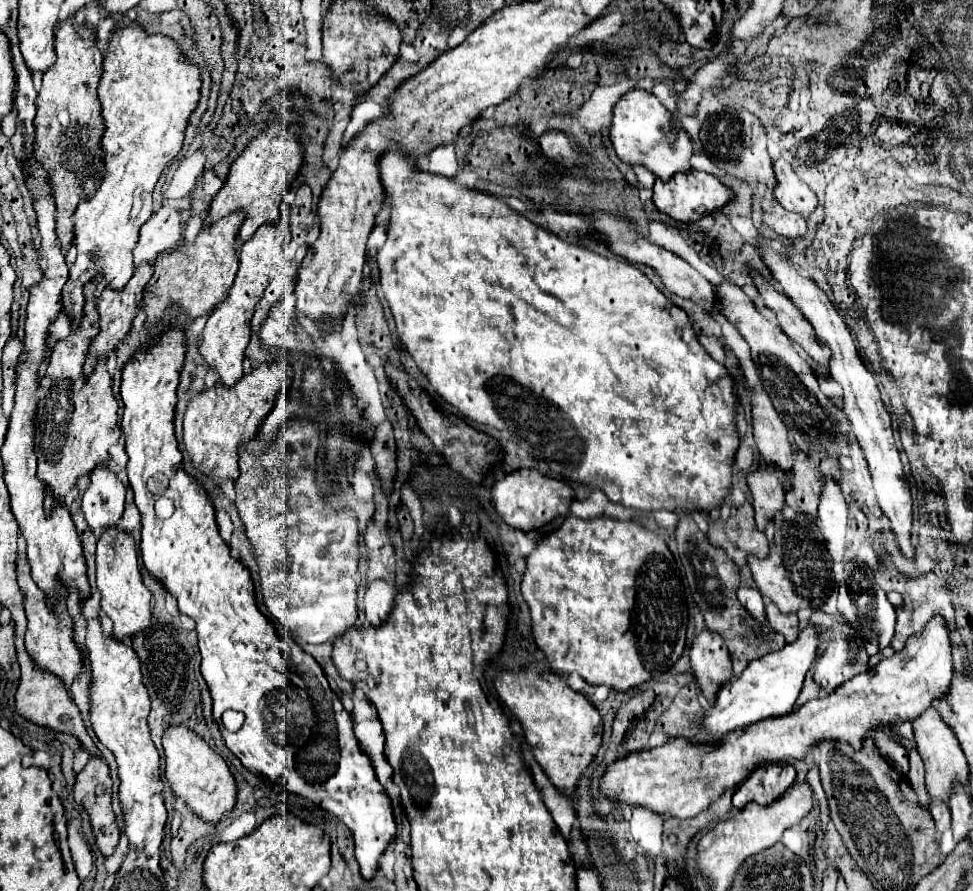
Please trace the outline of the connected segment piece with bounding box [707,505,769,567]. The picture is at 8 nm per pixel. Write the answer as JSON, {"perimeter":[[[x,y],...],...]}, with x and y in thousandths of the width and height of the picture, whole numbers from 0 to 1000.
{"perimeter":[[[753,569],[749,582],[729,585],[729,609],[733,614],[741,614],[749,627],[753,627],[760,636],[768,634],[768,625],[788,625],[790,609],[788,603],[776,591],[774,569]]]}

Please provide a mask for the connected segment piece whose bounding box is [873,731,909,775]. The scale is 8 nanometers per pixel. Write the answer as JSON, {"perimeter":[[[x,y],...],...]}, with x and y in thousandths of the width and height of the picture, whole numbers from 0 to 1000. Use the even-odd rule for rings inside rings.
{"perimeter":[[[897,820],[897,827],[901,832],[901,841],[905,843],[905,847],[922,863],[926,865],[928,870],[932,868],[934,863],[934,847],[932,847],[932,841],[920,832],[916,832],[912,827],[910,820]]]}

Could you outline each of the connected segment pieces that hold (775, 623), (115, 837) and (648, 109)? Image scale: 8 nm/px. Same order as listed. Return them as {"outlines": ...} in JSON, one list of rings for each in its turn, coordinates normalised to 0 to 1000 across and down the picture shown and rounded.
{"outlines":[[[[788,677],[786,679],[786,692],[790,697],[792,708],[803,710],[809,722],[819,717],[819,710],[821,710],[821,706],[819,706],[819,690],[805,690],[794,677]]],[[[91,850],[87,863],[79,870],[79,879],[75,883],[75,892],[77,892],[77,899],[81,903],[85,903],[94,917],[94,926],[96,926],[96,935],[100,939],[100,951],[102,955],[112,962],[116,955],[118,955],[118,948],[124,939],[124,933],[120,928],[120,921],[118,921],[118,912],[116,912],[116,906],[114,906],[114,872],[112,872],[112,861],[110,861],[110,854],[106,850]]],[[[661,100],[644,102],[632,118],[628,160],[640,183],[663,187],[679,203],[688,203],[696,194],[708,194],[710,174],[716,167],[712,156],[704,147],[694,145],[690,125],[683,122],[671,104],[665,104]]]]}

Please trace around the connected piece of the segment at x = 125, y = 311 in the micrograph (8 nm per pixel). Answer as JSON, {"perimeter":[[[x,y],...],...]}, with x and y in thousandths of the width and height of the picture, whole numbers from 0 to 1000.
{"perimeter":[[[147,293],[147,295],[139,302],[137,311],[133,313],[133,318],[131,318],[126,324],[118,327],[118,324],[114,324],[114,322],[108,322],[108,324],[104,327],[104,336],[102,336],[102,342],[100,342],[104,371],[102,371],[102,376],[96,380],[94,398],[89,398],[87,421],[91,421],[91,419],[94,419],[94,412],[98,412],[98,403],[110,401],[110,398],[120,389],[120,385],[131,376],[131,371],[135,369],[135,360],[137,360],[139,354],[141,354],[141,342],[143,342],[143,338],[147,336],[147,327],[149,327],[149,320],[151,320],[151,315],[155,313],[155,309],[157,309],[157,300],[155,300],[151,293]]]}

